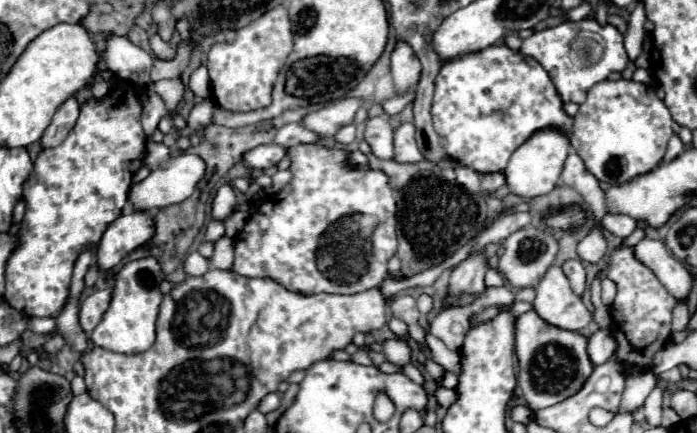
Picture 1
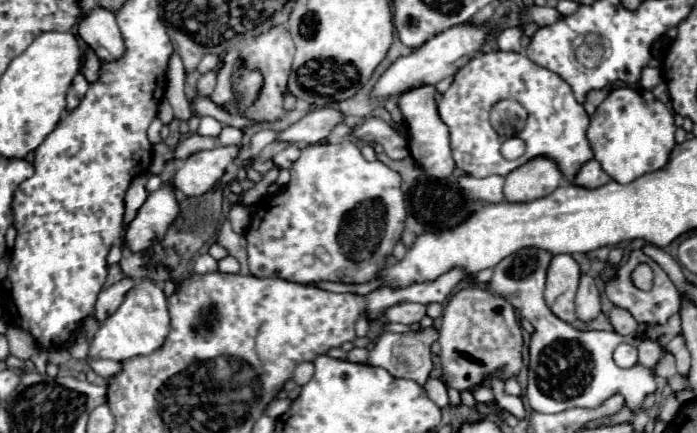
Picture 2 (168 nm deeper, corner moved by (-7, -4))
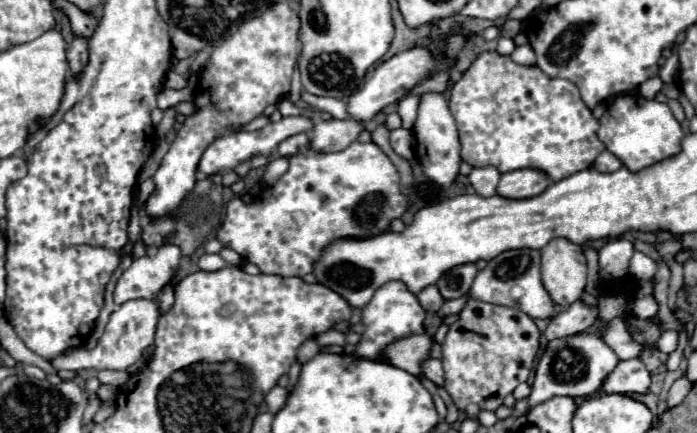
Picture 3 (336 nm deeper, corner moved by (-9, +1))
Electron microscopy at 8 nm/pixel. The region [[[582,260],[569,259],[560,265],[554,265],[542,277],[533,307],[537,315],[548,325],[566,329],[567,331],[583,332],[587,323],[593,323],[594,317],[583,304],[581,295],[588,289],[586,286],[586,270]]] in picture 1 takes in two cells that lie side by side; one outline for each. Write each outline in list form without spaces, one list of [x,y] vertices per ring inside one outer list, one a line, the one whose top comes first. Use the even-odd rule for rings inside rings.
[[[569,259],[559,265],[563,273],[565,273],[571,289],[579,296],[588,289],[586,286],[586,270],[583,265],[582,260],[576,259]]]
[[[559,265],[547,270],[536,290],[534,310],[548,325],[567,331],[583,332],[587,323],[593,323],[592,313],[583,304],[581,296],[571,289]]]

